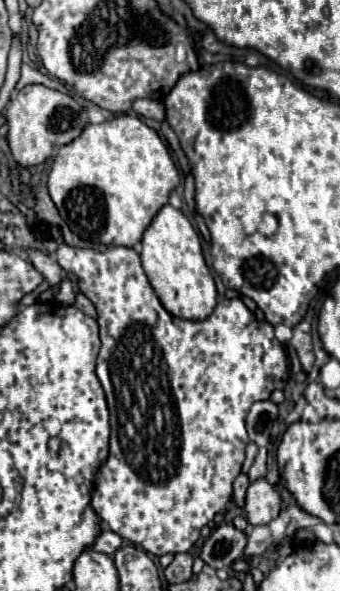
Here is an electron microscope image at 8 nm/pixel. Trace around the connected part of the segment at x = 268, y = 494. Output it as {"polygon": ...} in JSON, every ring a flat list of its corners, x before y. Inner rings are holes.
{"polygon":[[265,479,249,485,245,497,245,515,251,525,267,525,281,511,281,495]]}

